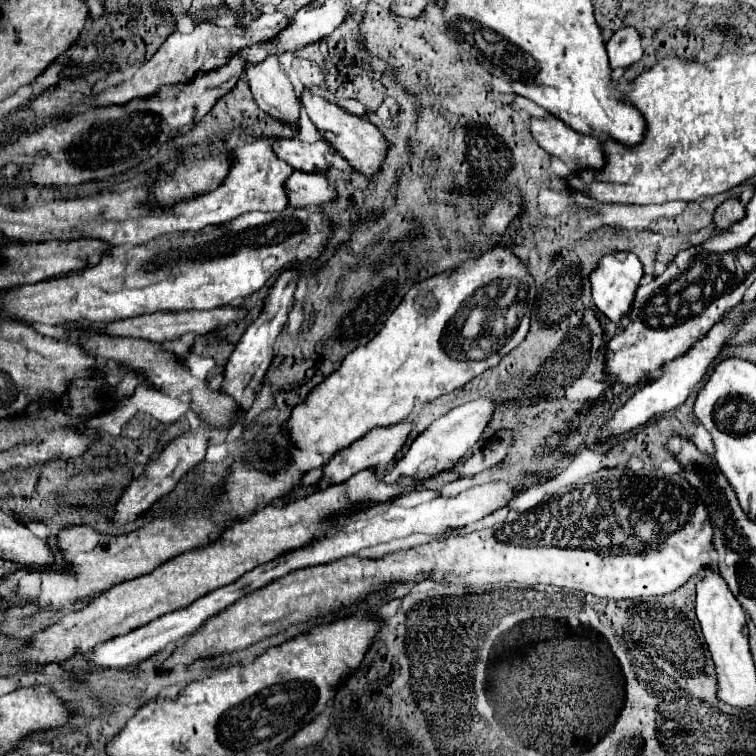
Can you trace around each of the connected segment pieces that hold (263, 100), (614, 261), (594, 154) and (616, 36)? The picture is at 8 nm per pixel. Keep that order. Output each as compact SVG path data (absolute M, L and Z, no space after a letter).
M270 56L256 66L250 64L246 72L258 108L262 108L262 112L280 120L282 124L298 126L302 106L296 98L296 92L288 76L280 72L278 58Z
M612 252L606 254L598 260L594 272L590 272L590 286L592 286L592 300L596 304L596 308L606 314L612 322L620 322L620 318L624 314L628 314L632 300L634 300L634 292L638 288L638 282L642 278L642 264L636 258L636 254L632 252Z
M546 116L544 120L532 118L530 132L548 154L560 158L574 170L604 166L602 142L594 136L574 132L570 126L554 116Z
M622 28L612 34L612 38L606 42L606 52L610 58L610 68L630 68L634 62L642 58L642 46L640 46L640 34L636 28Z

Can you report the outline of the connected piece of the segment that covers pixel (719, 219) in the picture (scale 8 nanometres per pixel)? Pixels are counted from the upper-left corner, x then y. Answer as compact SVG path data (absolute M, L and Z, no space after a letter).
M732 196L728 200L724 200L714 214L714 222L718 228L728 228L734 220L740 220L744 216L744 204L740 202L738 196Z

